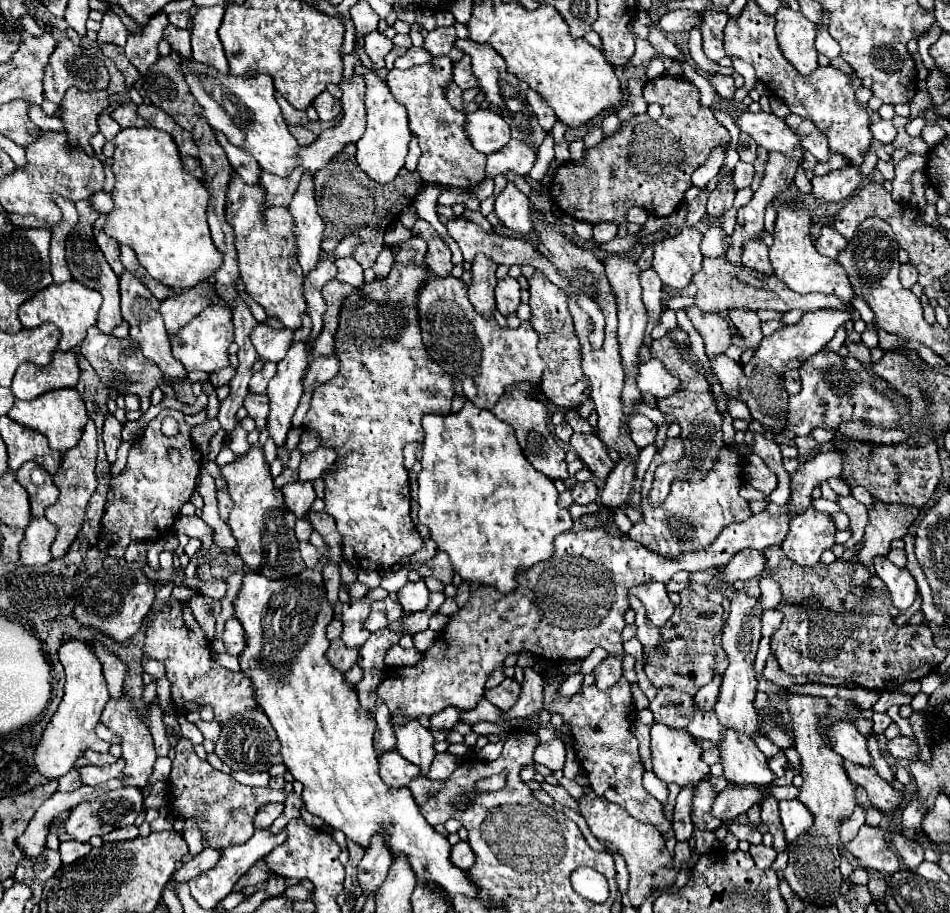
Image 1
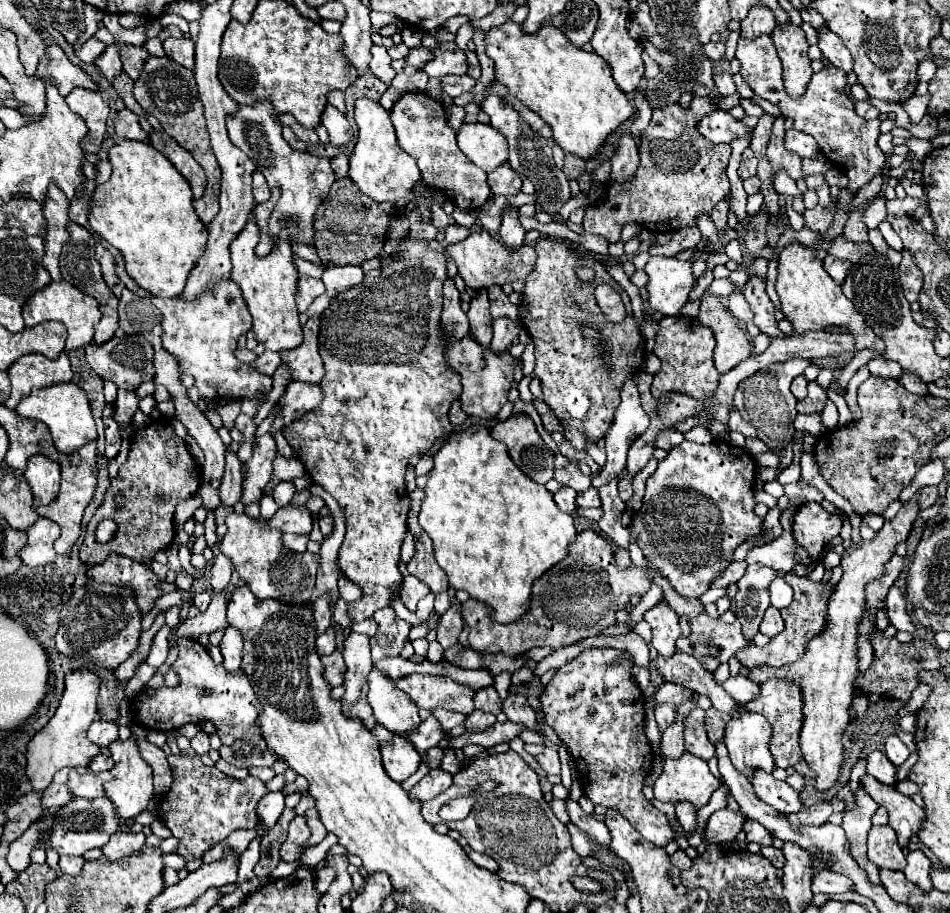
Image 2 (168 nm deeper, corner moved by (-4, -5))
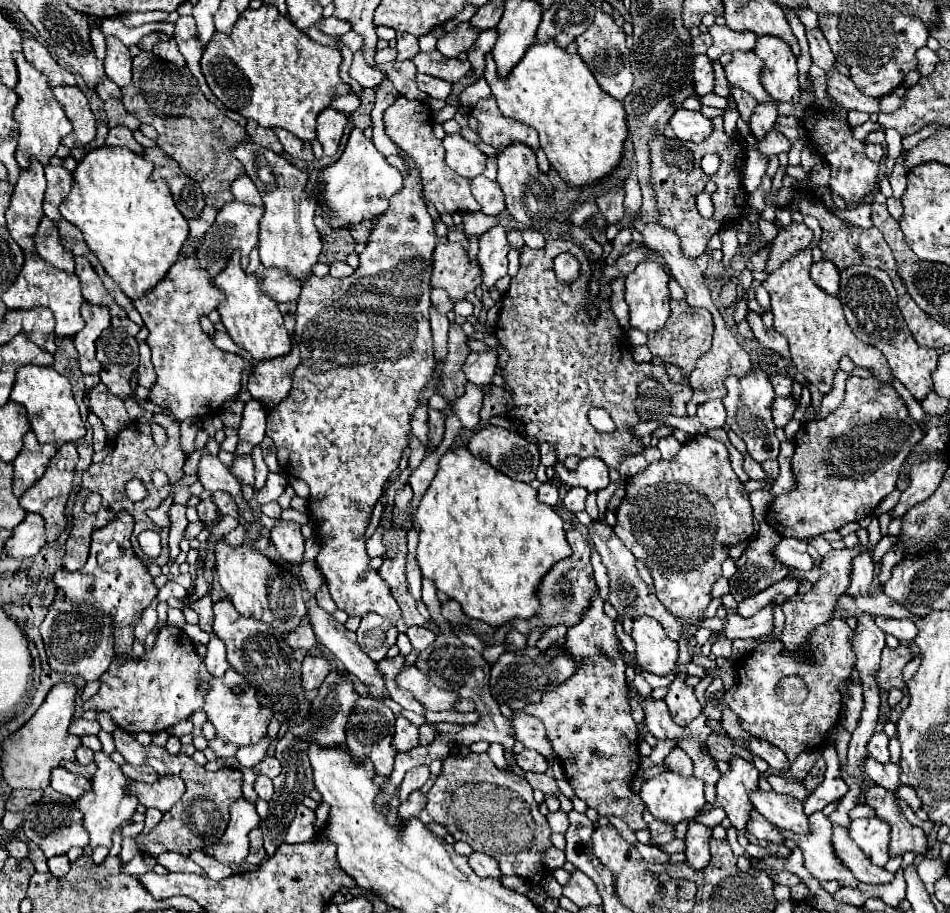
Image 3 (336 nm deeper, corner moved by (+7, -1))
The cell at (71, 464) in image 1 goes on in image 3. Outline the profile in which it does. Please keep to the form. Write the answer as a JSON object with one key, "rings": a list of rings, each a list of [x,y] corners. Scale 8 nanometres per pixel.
{"rings":[[[66,443],[58,449],[56,457],[50,461],[46,473],[42,475],[42,479],[38,479],[32,487],[28,487],[22,497],[20,497],[20,505],[26,511],[38,513],[44,517],[46,521],[46,539],[52,543],[58,539],[58,535],[64,531],[66,527],[66,517],[64,517],[64,505],[68,501],[68,495],[72,491],[72,481],[74,481],[74,467],[78,461],[78,453],[76,453],[76,445],[74,443]]]}

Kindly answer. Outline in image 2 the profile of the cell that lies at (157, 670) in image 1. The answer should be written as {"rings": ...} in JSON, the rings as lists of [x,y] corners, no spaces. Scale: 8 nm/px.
{"rings":[[[163,625],[157,631],[157,635],[153,637],[151,651],[147,655],[147,665],[151,665],[153,669],[159,669],[165,663],[165,659],[167,659],[167,651],[169,651],[167,639],[169,639],[169,635],[171,635],[171,627],[169,625]]]}

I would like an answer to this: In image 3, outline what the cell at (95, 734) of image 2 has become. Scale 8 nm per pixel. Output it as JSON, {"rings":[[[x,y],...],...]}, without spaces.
{"rings":[[[74,719],[68,727],[68,731],[76,737],[82,735],[98,735],[100,733],[100,723],[98,721],[86,721],[86,719]]]}

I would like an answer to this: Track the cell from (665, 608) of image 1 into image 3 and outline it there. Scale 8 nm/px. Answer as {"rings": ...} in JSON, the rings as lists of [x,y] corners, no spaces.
{"rings":[[[634,619],[632,639],[636,643],[636,661],[642,671],[654,675],[668,675],[674,669],[674,659],[678,659],[676,641],[668,639],[660,623],[654,619]]]}

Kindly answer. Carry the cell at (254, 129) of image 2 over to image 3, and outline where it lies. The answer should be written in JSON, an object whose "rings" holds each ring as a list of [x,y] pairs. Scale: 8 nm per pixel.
{"rings":[[[250,137],[246,143],[234,149],[236,159],[246,167],[248,177],[254,181],[256,189],[264,201],[264,217],[260,221],[260,259],[264,267],[284,269],[290,277],[304,283],[312,275],[312,265],[318,263],[318,255],[322,249],[320,235],[314,227],[314,199],[306,191],[308,173],[296,169],[292,163],[282,159],[270,149],[262,149]]]}

